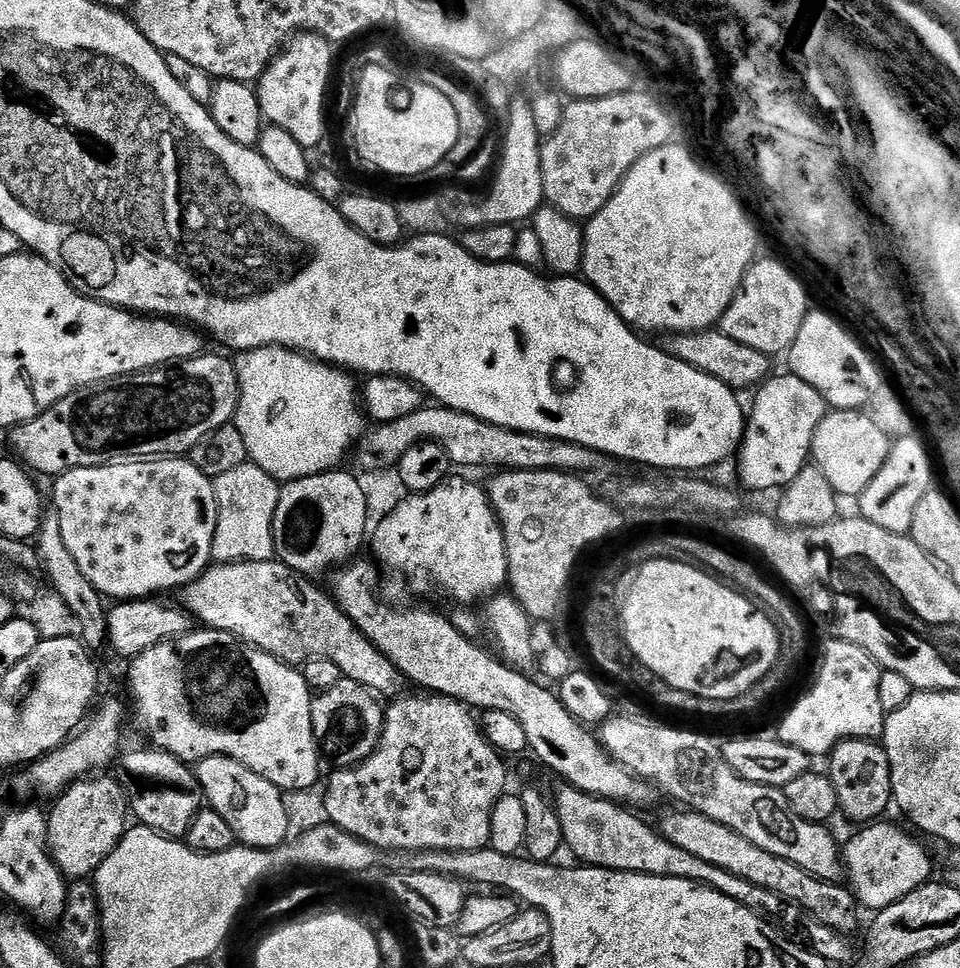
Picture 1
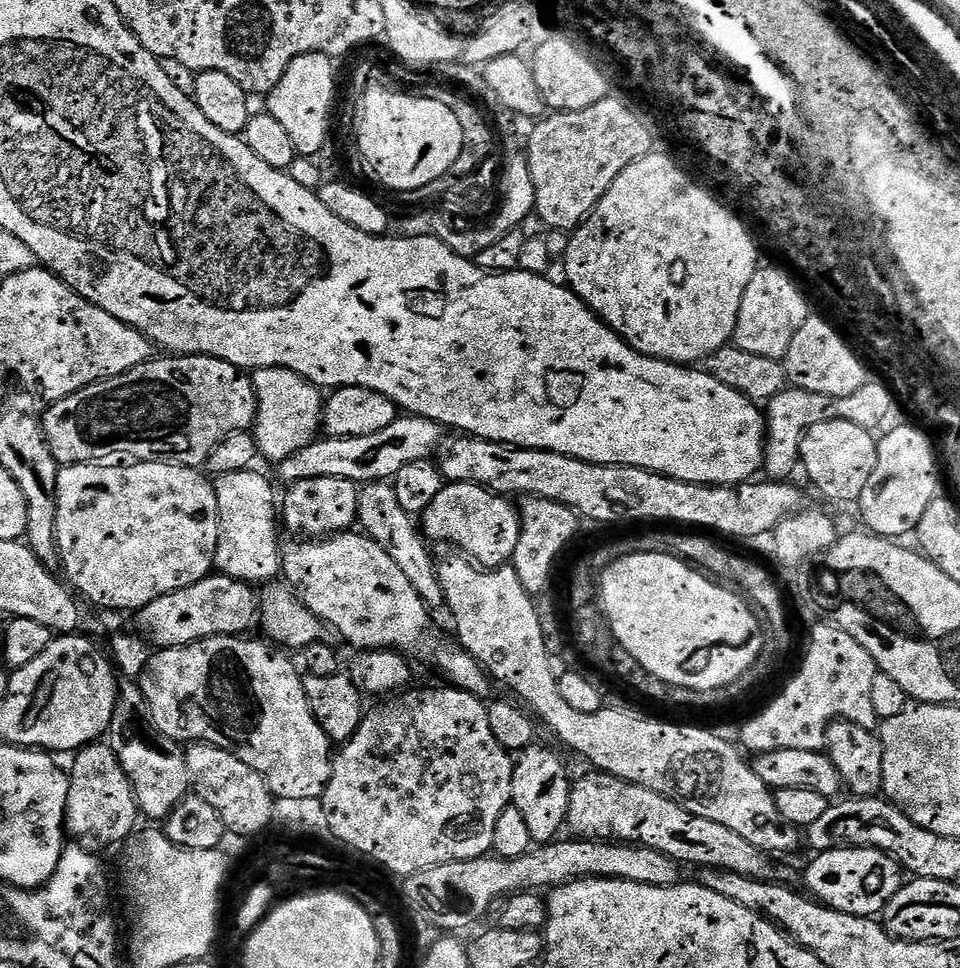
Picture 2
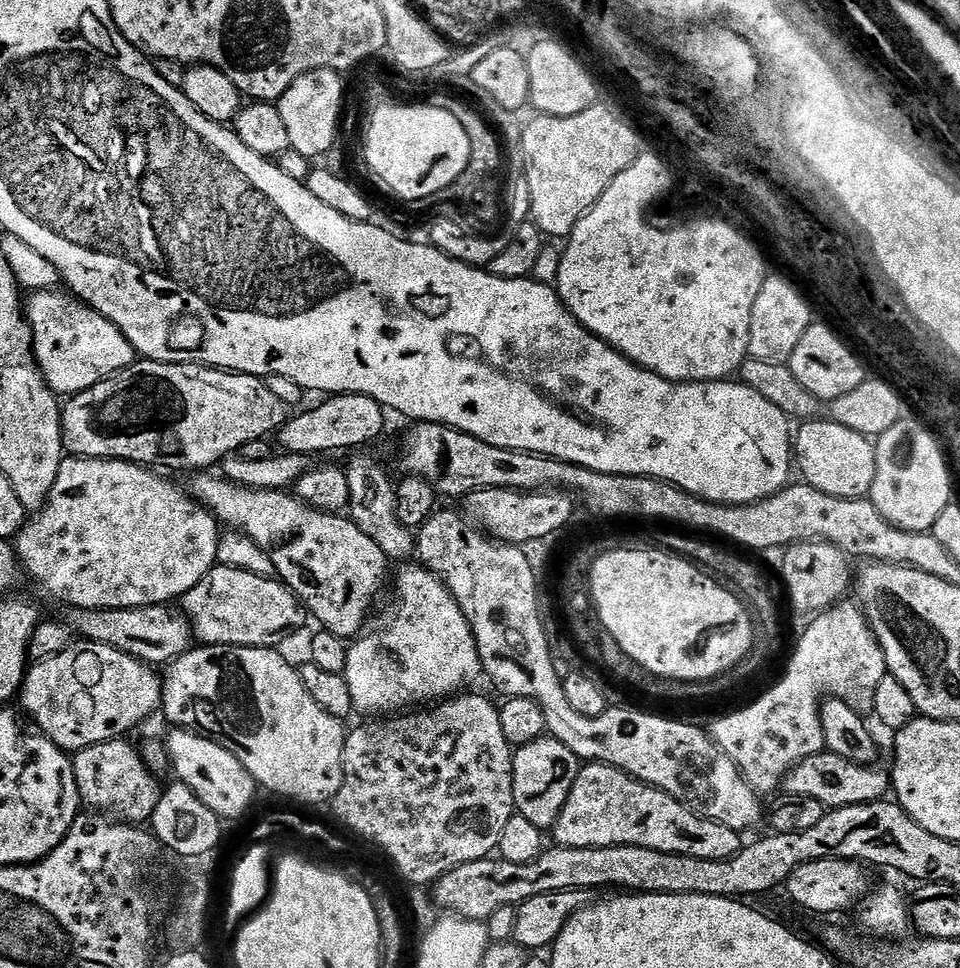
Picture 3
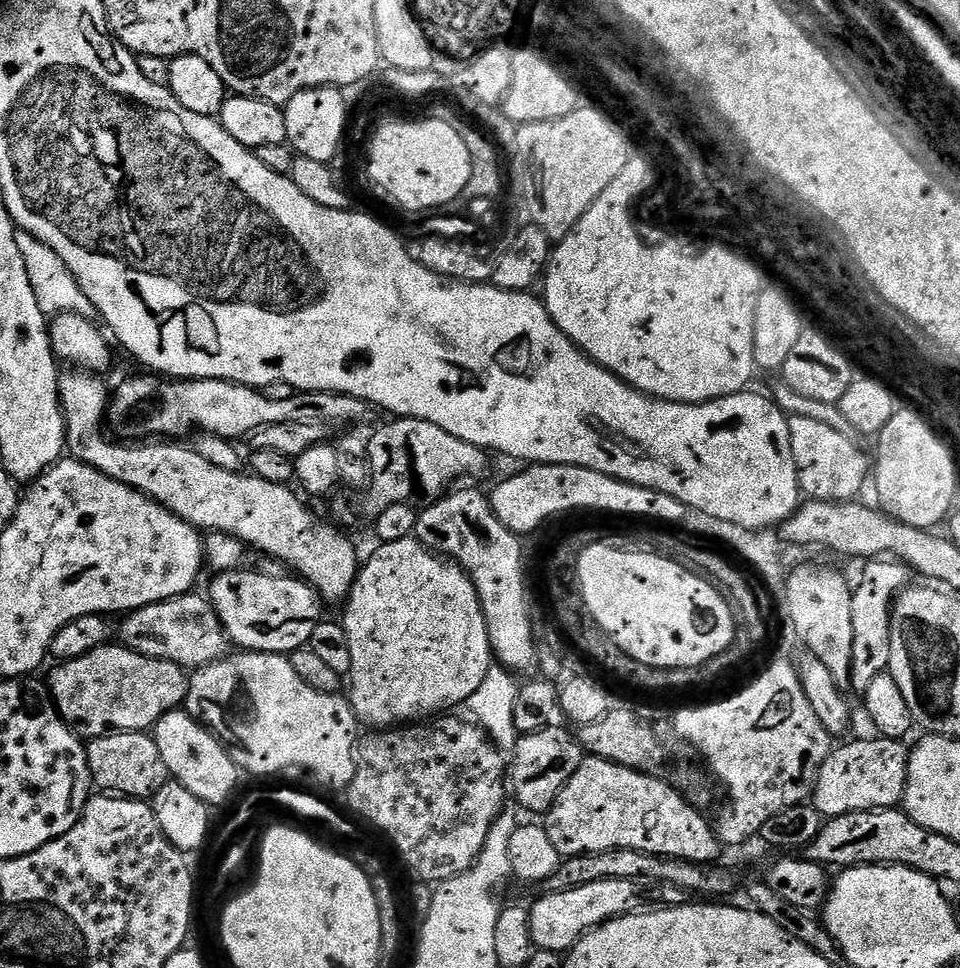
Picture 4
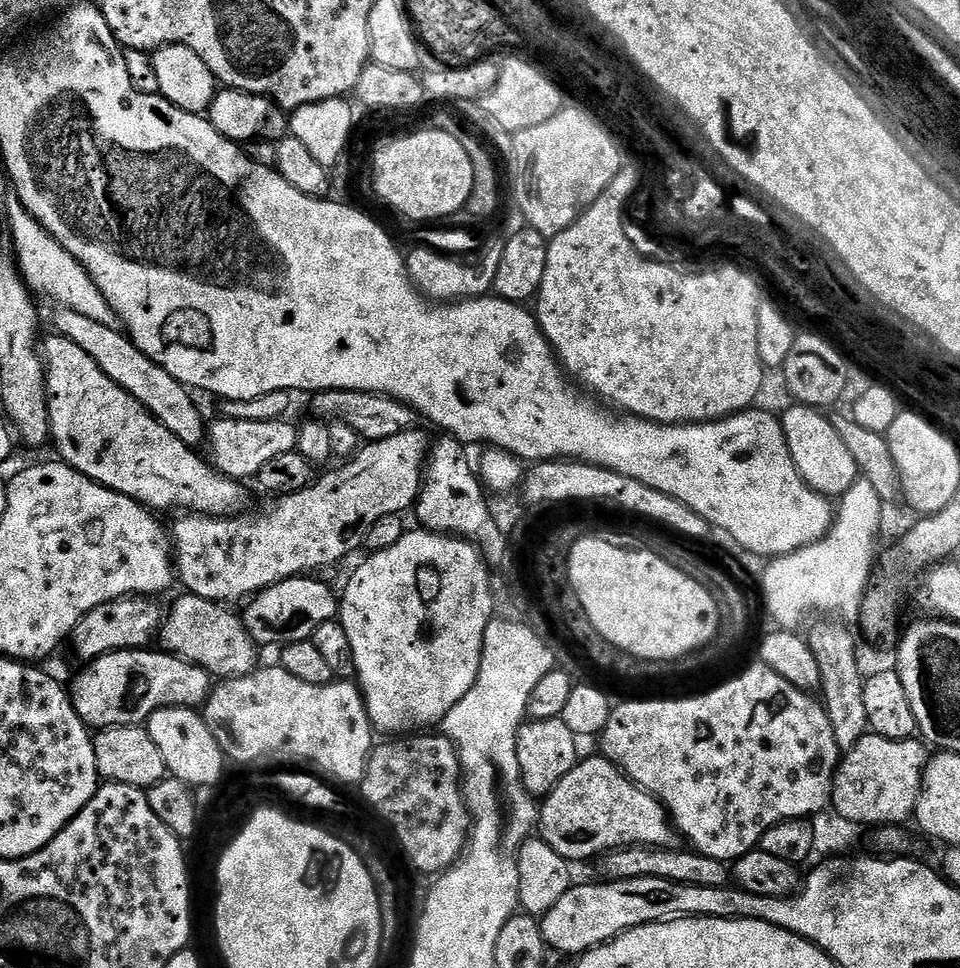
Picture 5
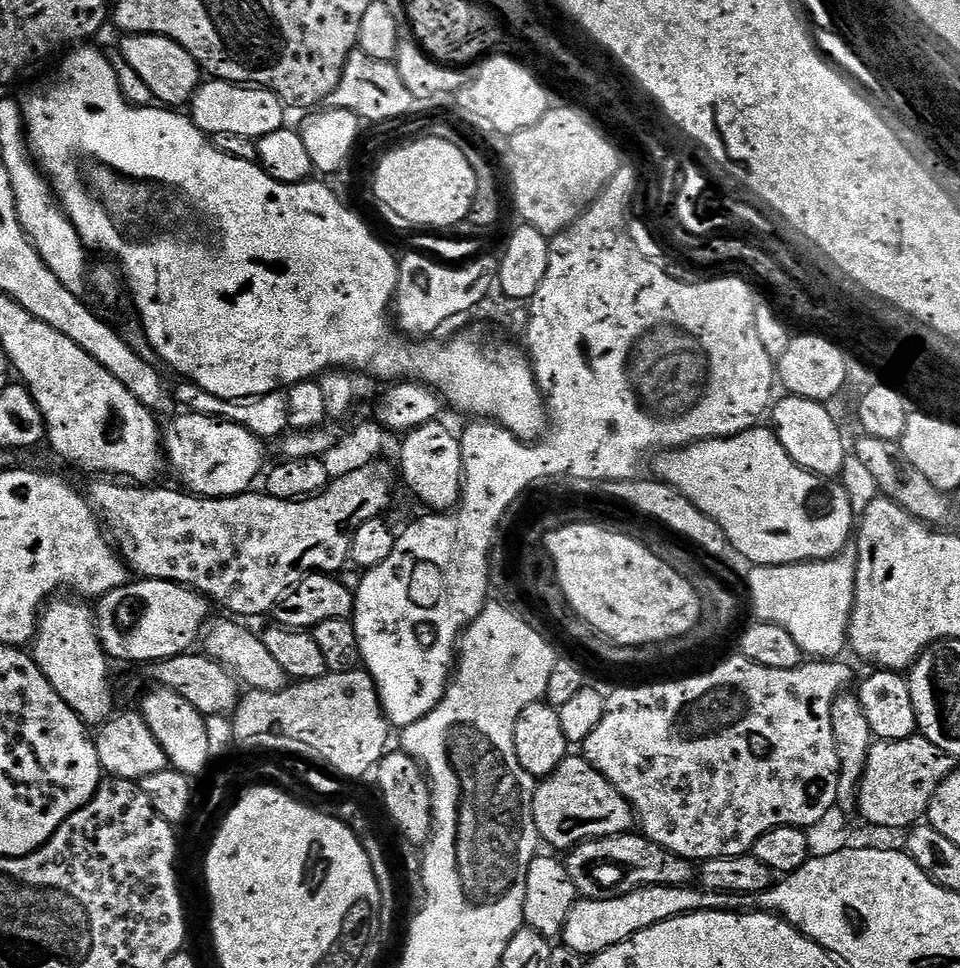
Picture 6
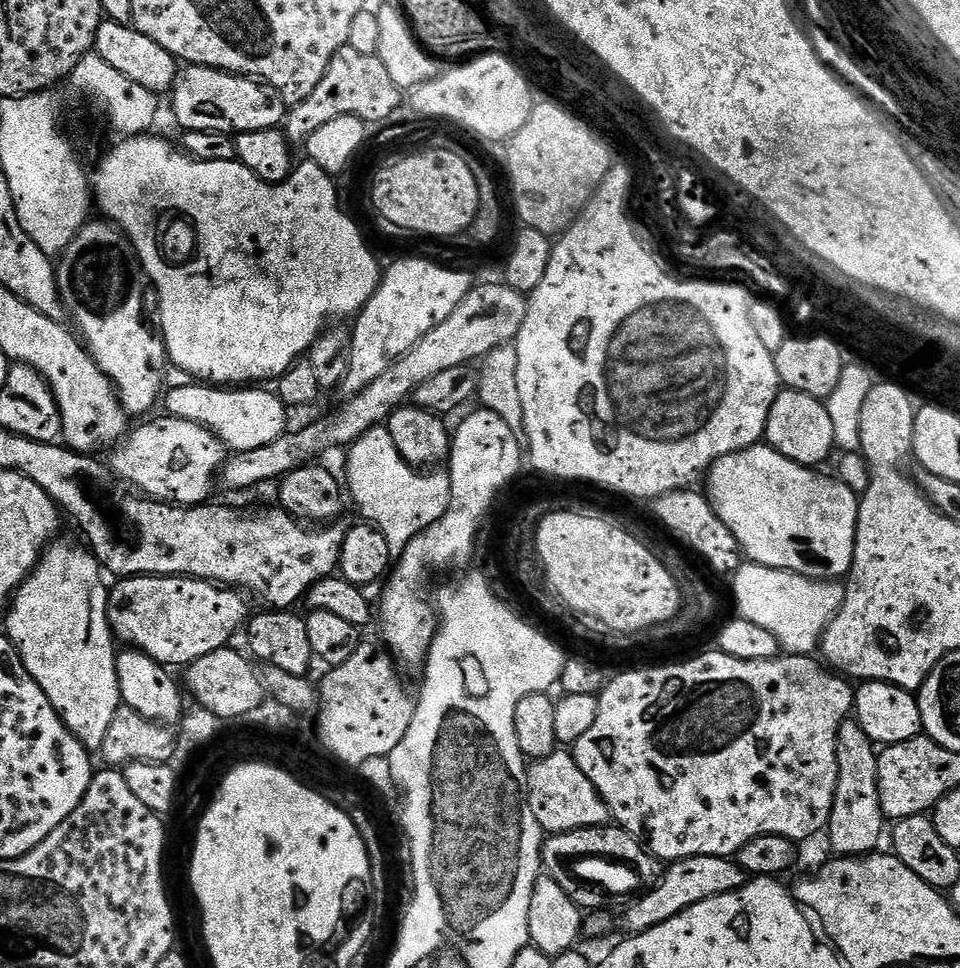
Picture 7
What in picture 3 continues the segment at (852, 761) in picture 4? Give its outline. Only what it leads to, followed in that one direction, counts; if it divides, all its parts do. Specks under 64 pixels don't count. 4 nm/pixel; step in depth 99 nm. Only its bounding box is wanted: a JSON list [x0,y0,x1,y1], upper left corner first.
[782,750,890,810]

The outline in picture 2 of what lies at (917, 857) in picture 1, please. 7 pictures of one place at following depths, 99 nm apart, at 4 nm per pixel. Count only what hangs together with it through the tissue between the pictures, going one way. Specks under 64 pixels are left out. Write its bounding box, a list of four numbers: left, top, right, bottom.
[803,848,906,918]

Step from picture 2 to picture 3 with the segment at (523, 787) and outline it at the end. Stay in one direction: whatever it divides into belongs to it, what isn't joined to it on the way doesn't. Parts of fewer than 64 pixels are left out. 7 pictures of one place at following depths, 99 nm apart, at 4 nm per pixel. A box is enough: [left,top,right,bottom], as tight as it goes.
[512,735,582,830]

